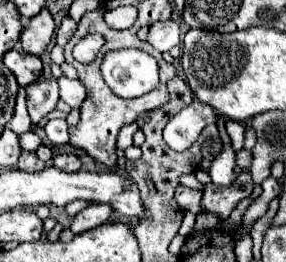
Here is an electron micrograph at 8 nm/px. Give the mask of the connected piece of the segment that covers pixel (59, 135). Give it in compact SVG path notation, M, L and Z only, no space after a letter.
M49 120L45 124L45 132L51 140L51 144L55 146L63 146L69 142L69 134L67 134L67 122L65 120Z

